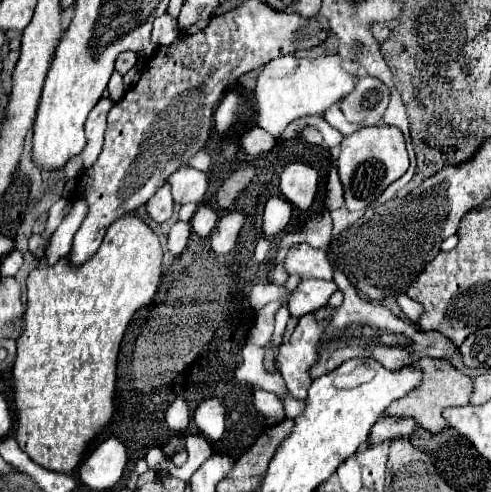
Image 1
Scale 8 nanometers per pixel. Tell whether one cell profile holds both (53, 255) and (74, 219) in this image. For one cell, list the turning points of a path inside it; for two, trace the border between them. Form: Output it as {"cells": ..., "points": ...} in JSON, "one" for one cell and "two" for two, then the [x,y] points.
{"cells":"one","points":[[61,237]]}

